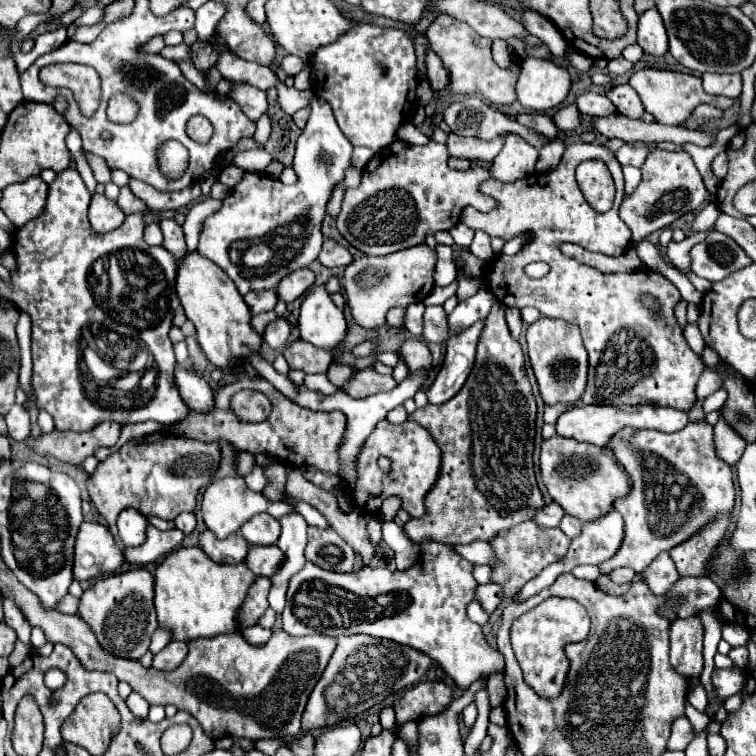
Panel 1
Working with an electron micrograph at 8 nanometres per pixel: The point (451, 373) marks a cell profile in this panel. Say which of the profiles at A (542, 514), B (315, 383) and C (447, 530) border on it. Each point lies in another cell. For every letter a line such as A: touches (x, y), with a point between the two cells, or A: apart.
A: apart
B: apart
C: touches (470, 371)

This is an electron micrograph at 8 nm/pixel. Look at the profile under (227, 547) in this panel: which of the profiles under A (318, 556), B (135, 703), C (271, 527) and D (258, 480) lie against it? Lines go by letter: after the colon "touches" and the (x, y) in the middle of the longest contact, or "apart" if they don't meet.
A: apart
B: apart
C: touches (243, 537)
D: apart

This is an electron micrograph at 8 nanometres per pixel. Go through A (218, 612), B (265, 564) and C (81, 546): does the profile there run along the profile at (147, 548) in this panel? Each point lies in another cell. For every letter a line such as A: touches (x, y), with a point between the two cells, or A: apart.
A: touches (172, 550)
B: apart
C: touches (123, 555)

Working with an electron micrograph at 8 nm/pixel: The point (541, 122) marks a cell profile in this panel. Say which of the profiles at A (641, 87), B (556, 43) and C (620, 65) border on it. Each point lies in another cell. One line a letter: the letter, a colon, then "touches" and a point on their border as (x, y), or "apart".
A: apart
B: apart
C: apart

